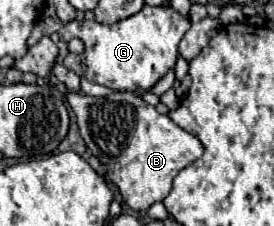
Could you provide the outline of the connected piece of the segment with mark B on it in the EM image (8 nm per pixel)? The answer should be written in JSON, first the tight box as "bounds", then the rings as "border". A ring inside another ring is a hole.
{"bounds":[68,92,204,210],"border":[[[72,92],[68,94],[68,102],[78,118],[78,128],[88,150],[106,166],[108,180],[120,186],[120,194],[132,210],[148,210],[154,202],[164,200],[172,188],[172,180],[176,178],[176,174],[188,164],[192,164],[194,160],[198,160],[204,152],[204,146],[196,136],[182,130],[166,114],[156,112],[154,106],[146,104],[134,92],[114,92],[104,98],[94,98],[94,96],[86,96],[80,92]]]}

